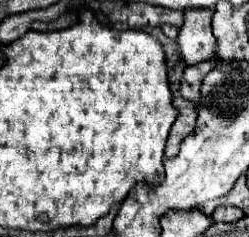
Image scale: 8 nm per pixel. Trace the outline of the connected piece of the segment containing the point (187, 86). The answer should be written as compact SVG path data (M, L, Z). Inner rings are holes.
M212 56L212 60L204 60L196 66L186 66L182 80L180 80L180 94L184 100L196 102L200 98L200 84L202 84L202 76L208 74L216 64L220 62L218 56Z

